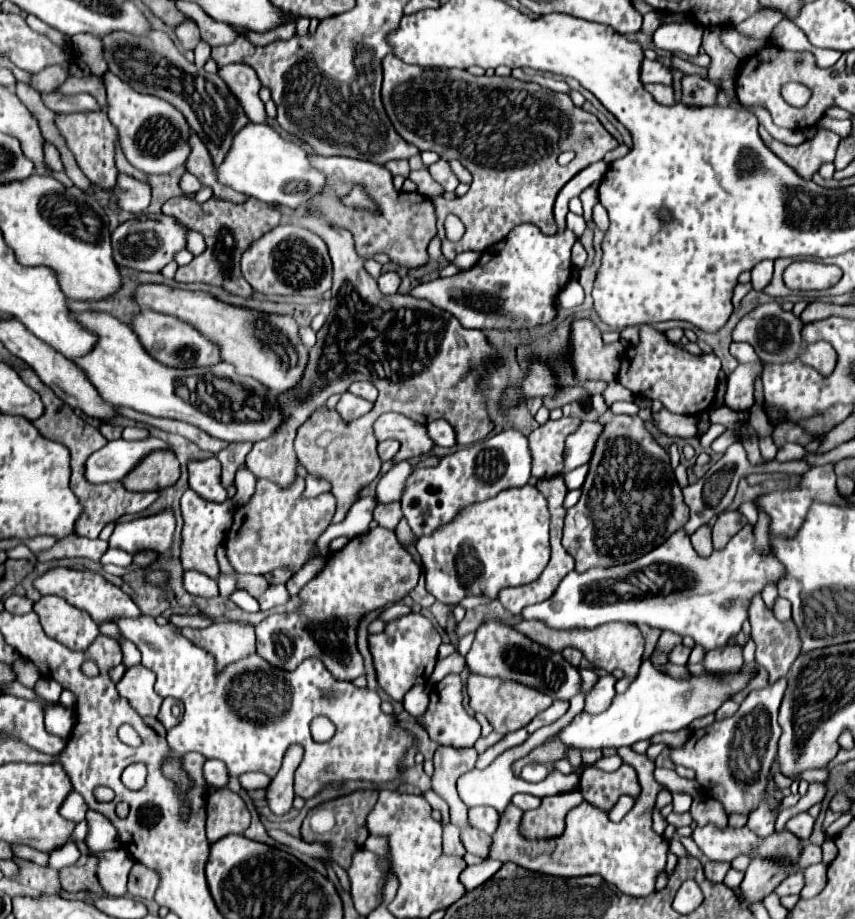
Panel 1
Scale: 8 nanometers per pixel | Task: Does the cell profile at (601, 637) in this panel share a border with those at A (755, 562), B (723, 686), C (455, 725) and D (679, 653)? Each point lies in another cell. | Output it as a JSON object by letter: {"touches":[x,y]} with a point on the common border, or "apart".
{"A":{"touches":[579,628]},"B":{"touches":[639,668]},"C":"apart","D":"apart"}

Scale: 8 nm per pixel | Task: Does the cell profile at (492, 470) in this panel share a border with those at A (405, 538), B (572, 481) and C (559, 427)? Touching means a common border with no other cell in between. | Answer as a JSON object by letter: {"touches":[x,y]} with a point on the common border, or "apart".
{"A":{"touches":[410,527]},"B":"apart","C":{"touches":[531,455]}}

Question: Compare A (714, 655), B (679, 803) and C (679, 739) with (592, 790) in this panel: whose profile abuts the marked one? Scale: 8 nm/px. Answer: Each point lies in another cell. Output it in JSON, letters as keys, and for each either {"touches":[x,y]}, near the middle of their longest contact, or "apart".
{"A":"apart","B":"apart","C":"apart"}

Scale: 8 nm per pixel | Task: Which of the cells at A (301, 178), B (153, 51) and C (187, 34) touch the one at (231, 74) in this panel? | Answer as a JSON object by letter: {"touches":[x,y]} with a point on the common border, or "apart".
{"A":{"touches":[257,122]},"B":{"touches":[234,96]},"C":"apart"}

